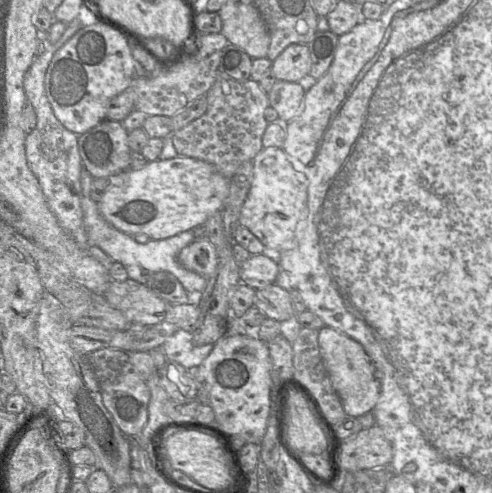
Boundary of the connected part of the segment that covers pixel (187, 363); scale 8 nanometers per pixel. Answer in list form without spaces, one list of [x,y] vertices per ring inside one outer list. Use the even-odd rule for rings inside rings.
[[[178,329],[162,345],[166,359],[178,363],[185,369],[201,365],[213,350],[214,344],[195,346],[192,338],[193,333]]]

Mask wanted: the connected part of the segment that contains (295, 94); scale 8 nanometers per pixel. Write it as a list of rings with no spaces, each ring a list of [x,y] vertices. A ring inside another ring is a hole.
[[[310,79],[297,83],[276,81],[268,93],[268,99],[269,105],[277,111],[281,122],[288,123],[295,118],[302,108],[306,92],[316,82]]]

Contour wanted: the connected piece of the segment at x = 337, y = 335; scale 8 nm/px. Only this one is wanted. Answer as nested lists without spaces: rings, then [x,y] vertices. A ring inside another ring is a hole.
[[[328,326],[319,329],[318,345],[330,382],[342,402],[345,414],[356,418],[371,412],[380,396],[380,381],[378,371],[367,360],[364,348],[355,340]]]

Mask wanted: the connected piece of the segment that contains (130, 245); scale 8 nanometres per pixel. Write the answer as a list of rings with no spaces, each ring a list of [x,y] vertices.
[[[83,168],[80,179],[82,189],[81,208],[83,211],[83,221],[90,246],[95,245],[99,247],[107,253],[113,261],[121,263],[127,271],[128,279],[146,284],[151,274],[159,271],[167,271],[179,280],[188,294],[202,295],[207,286],[207,279],[198,273],[185,269],[177,261],[179,252],[196,239],[195,231],[188,230],[166,239],[151,239],[147,243],[138,243],[131,235],[114,228],[102,216],[98,204],[90,197],[90,185],[93,179],[94,177],[92,177],[90,172],[86,168]]]

